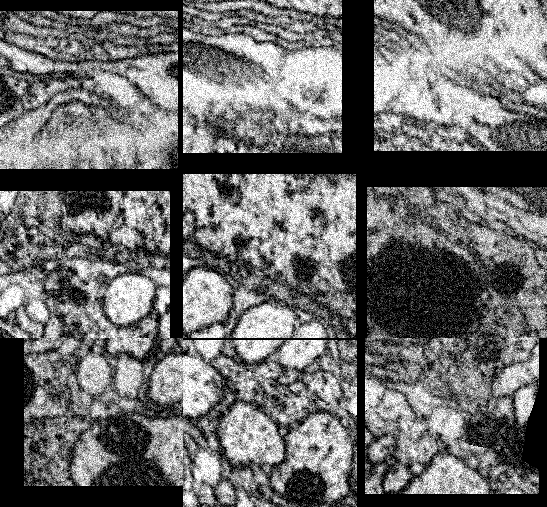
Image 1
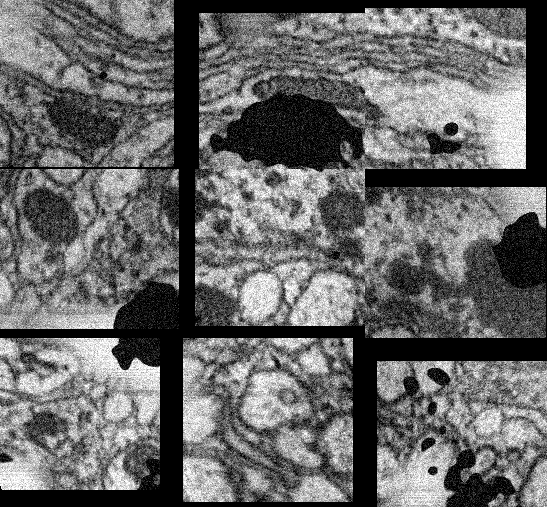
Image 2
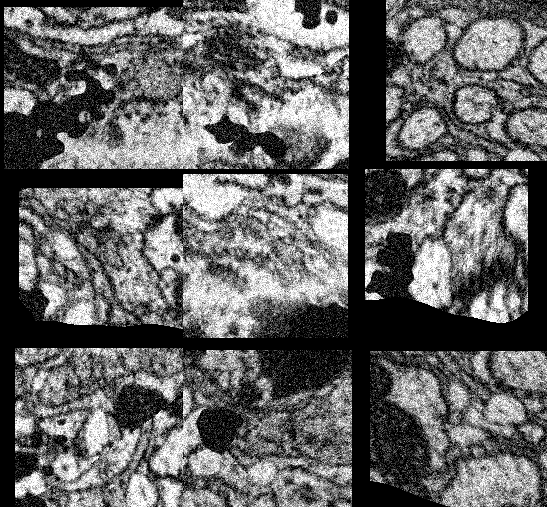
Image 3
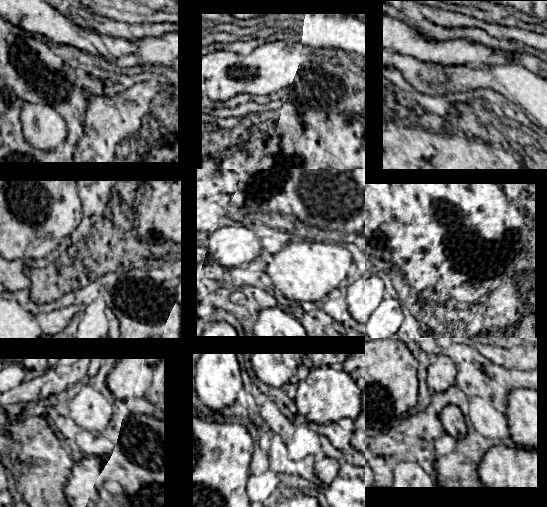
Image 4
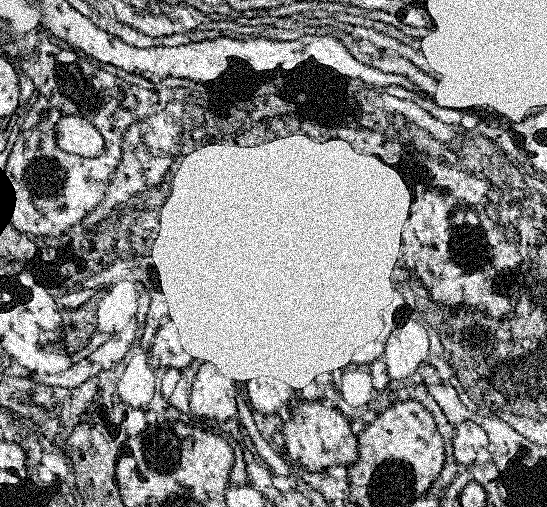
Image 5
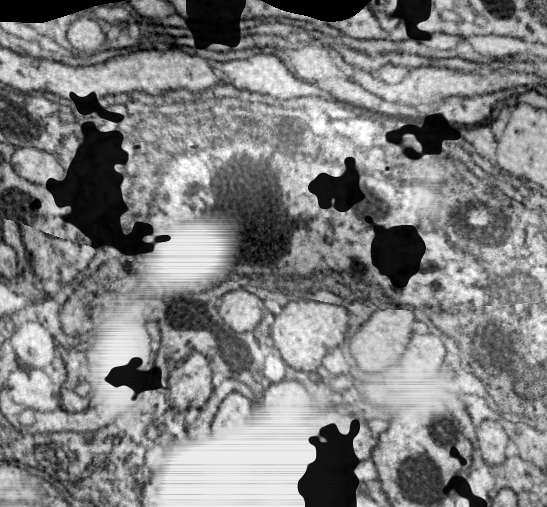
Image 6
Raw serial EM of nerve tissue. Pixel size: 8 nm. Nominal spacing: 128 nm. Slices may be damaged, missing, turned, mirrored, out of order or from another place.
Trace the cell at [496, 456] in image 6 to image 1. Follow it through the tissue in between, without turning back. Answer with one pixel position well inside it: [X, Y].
[384, 448]

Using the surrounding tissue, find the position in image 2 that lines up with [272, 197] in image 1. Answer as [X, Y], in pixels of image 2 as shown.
[372, 222]

